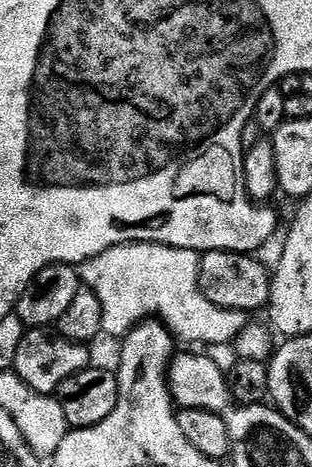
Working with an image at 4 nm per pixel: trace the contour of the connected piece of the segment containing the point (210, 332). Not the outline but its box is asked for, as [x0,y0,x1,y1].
[77,242,250,346]

